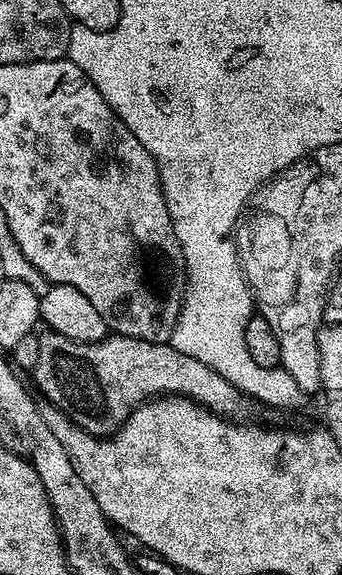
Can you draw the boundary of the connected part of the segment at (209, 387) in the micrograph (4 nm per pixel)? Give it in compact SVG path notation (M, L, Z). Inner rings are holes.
M43 331L39 333L39 342L41 348L39 349L37 358L37 367L33 371L33 377L39 384L39 389L48 397L50 404L54 408L61 409L65 416L71 420L74 425L84 429L86 433L93 437L110 437L112 433L124 425L129 419L129 415L139 405L144 405L146 401L152 400L156 397L164 395L178 395L180 397L187 397L190 401L195 401L198 405L203 405L211 413L216 413L218 417L225 417L228 419L243 419L247 413L248 398L237 387L233 387L233 383L229 383L229 379L225 379L221 375L217 375L217 371L213 371L213 367L205 367L205 363L201 363L198 359L192 359L189 355L181 355L181 351L177 351L170 343L162 345L161 343L149 343L141 339L133 339L132 337L121 337L118 335L108 335L102 341L74 341L60 333L53 333L50 331Z

